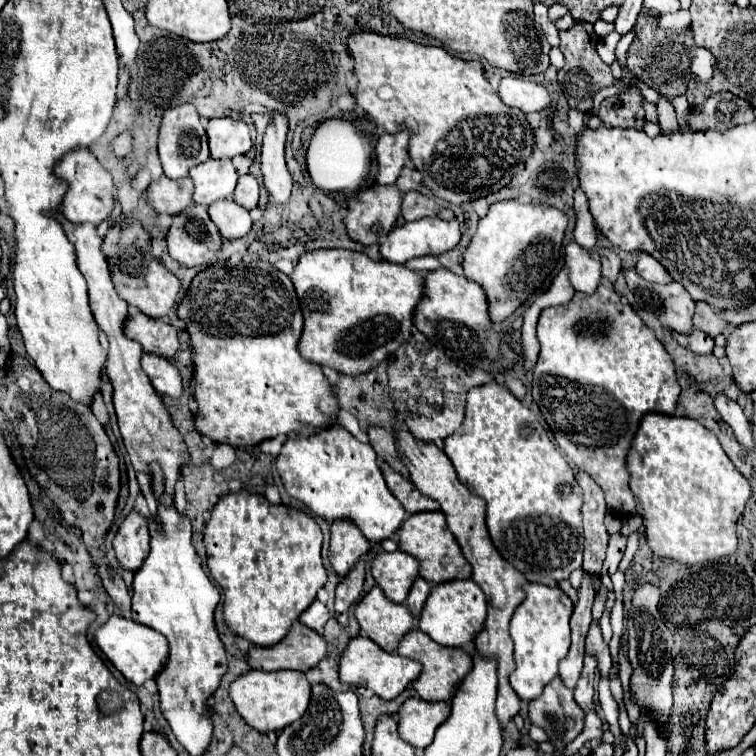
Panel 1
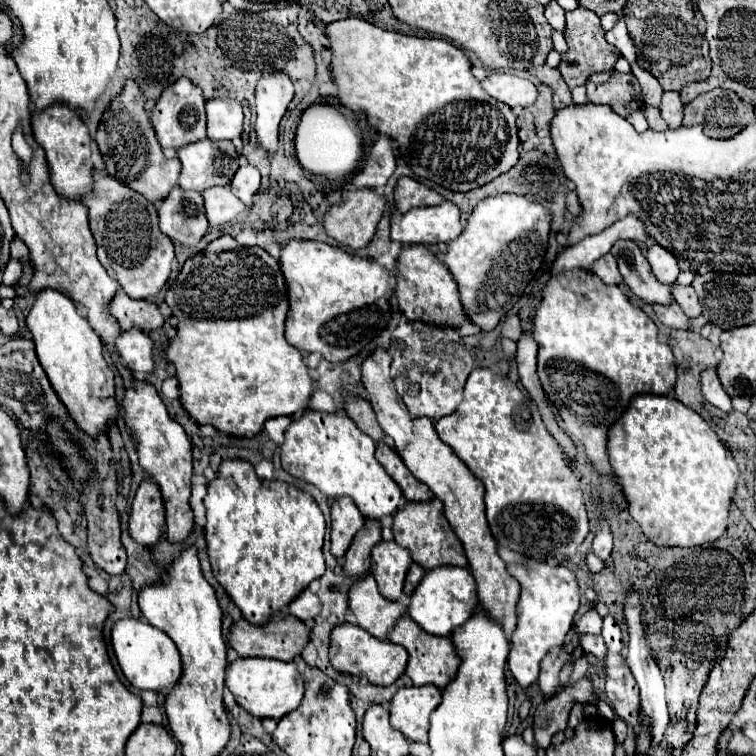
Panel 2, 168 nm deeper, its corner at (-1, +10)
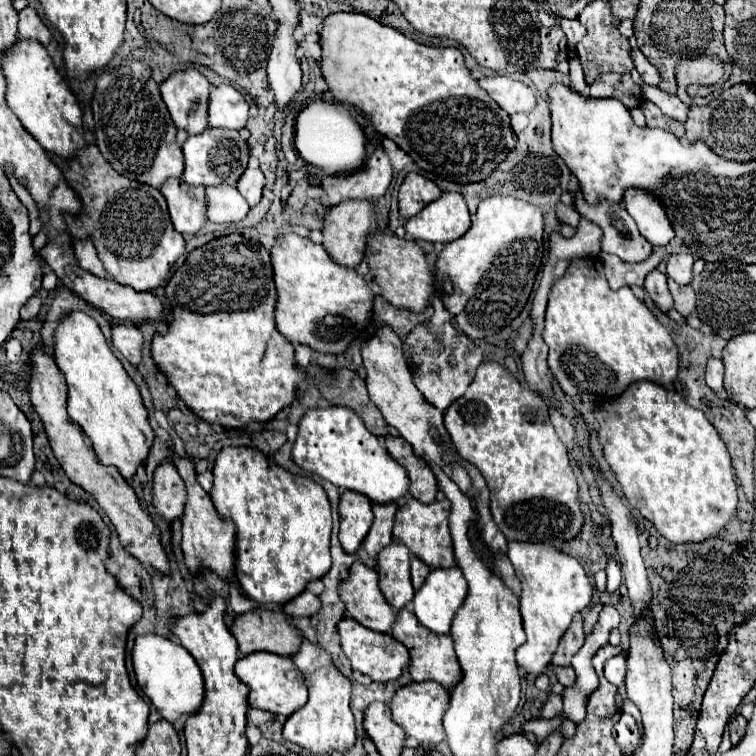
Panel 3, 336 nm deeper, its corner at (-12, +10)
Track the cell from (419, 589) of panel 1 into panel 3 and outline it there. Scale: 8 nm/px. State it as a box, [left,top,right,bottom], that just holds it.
[410,556,430,590]

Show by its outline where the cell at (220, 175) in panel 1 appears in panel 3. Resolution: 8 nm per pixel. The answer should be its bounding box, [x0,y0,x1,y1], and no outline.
[182,128,248,186]

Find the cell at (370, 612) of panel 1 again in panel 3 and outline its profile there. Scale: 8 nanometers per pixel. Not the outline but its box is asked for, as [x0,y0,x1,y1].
[338,560,396,634]

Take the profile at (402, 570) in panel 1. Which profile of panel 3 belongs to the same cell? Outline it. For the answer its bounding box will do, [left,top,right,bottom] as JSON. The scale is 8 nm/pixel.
[378,544,414,610]

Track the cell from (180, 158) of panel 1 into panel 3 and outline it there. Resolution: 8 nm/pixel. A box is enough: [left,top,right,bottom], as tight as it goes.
[160,68,210,136]

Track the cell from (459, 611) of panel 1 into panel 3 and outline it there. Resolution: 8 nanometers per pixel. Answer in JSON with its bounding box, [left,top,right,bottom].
[414,566,468,634]

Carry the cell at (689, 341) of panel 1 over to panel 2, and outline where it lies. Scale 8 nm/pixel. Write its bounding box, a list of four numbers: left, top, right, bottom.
[655,304,691,330]

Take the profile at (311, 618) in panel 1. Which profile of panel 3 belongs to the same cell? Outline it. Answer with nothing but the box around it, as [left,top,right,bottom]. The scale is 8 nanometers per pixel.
[282,590,320,616]

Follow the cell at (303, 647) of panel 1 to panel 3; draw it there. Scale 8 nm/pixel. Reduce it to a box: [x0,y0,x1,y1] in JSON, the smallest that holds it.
[230,608,300,656]

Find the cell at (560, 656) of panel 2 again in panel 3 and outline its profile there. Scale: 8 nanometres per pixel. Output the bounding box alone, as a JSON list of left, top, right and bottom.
[552,614,584,666]

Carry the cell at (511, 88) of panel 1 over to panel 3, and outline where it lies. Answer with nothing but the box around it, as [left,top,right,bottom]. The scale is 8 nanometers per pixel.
[478,76,536,114]

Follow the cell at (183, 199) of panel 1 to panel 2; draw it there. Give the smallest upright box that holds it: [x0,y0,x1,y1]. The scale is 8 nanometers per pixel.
[95,82,181,202]

